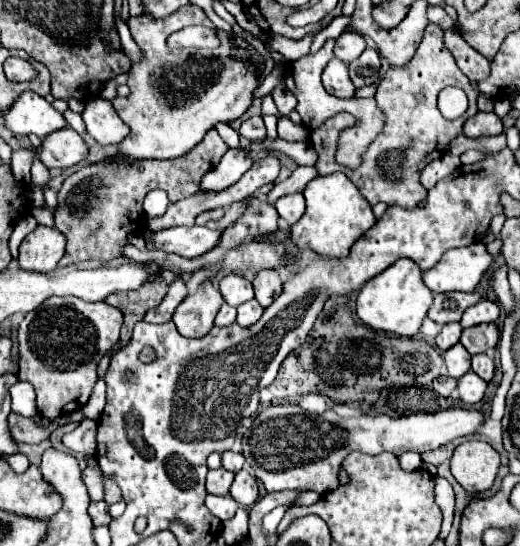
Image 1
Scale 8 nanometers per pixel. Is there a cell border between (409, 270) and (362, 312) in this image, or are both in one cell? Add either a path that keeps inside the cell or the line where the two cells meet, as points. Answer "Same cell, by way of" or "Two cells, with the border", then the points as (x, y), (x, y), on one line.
Same cell, by way of (394, 282), (368, 311)

